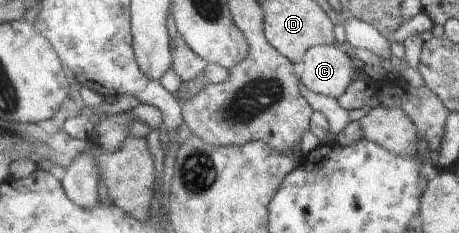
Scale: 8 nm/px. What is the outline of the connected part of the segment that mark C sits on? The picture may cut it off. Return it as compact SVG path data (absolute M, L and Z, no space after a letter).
M332 44L314 46L307 51L307 54L304 55L304 69L300 78L301 83L311 92L337 98L348 91L350 83L358 75L359 72L354 68L352 59L342 49Z

